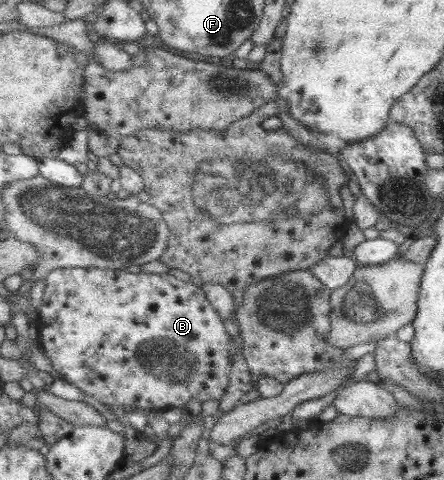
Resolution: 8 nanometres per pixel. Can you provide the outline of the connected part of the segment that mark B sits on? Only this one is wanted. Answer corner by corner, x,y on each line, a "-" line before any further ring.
104,267
94,268
55,268
45,278
45,288
39,307
38,315
43,328
39,330
39,347
51,361
53,369
65,379
67,386
72,389
78,387
85,394
93,396
105,405
114,406
138,406
140,409
149,408
157,411
170,408
185,408
186,404
195,398
200,403
206,400
219,401
228,391
232,376
233,363
230,364
230,333
226,328
225,321
209,301
205,289
195,286
192,281
180,280
169,273
154,274
146,273
144,270
116,270

